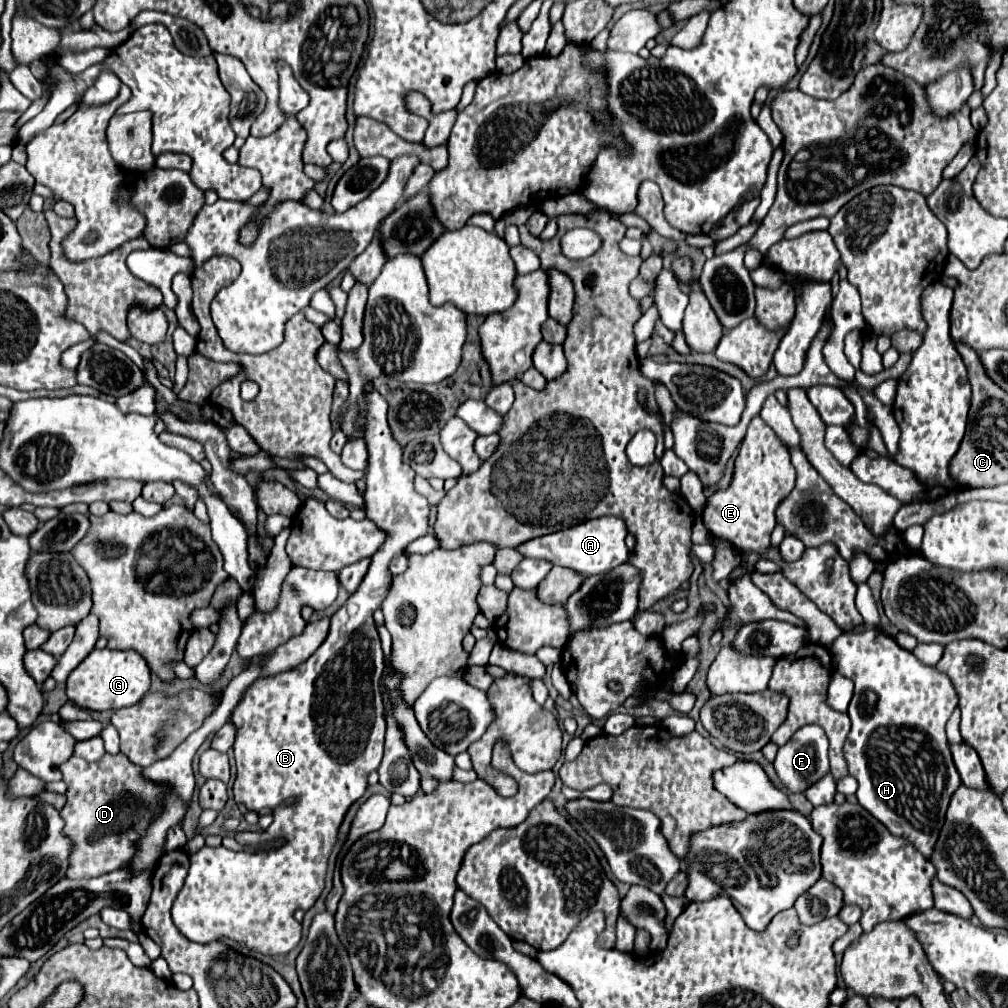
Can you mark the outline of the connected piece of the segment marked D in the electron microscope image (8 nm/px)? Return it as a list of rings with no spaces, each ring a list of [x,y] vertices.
[[[123,752],[105,754],[97,762],[69,758],[61,768],[67,784],[67,802],[61,810],[65,828],[63,834],[71,840],[67,878],[95,878],[119,868],[125,868],[137,854],[137,842],[147,828],[163,812],[167,798],[165,782],[153,782],[143,776],[143,768],[127,760]]]

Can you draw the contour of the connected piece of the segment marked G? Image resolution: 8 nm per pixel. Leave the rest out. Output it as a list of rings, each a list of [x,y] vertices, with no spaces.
[[[93,650],[67,678],[67,698],[85,710],[117,710],[143,698],[151,686],[151,670],[133,650]]]

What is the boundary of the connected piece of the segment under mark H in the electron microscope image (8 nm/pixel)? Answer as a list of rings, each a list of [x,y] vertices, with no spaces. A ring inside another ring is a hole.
[[[869,628],[865,632],[843,632],[831,646],[831,658],[835,672],[855,682],[855,694],[849,704],[851,732],[845,740],[843,754],[849,774],[859,782],[857,800],[869,814],[887,826],[891,834],[907,838],[923,856],[929,858],[943,826],[949,800],[961,784],[945,736],[945,724],[951,712],[957,708],[959,700],[953,682],[935,666],[921,664],[881,628]]]

